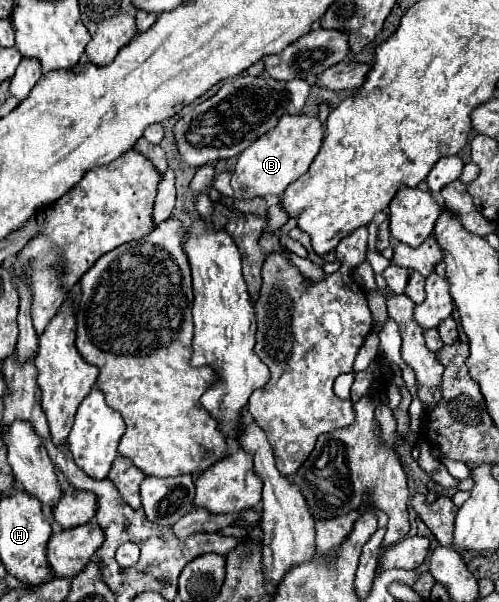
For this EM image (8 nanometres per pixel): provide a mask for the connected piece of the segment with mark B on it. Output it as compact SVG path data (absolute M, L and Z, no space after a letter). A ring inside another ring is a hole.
M284 114L270 134L264 134L262 138L258 138L258 142L252 142L238 156L236 170L232 174L234 196L242 200L266 194L280 196L288 184L292 184L294 180L308 172L320 146L322 146L322 124L316 116Z

